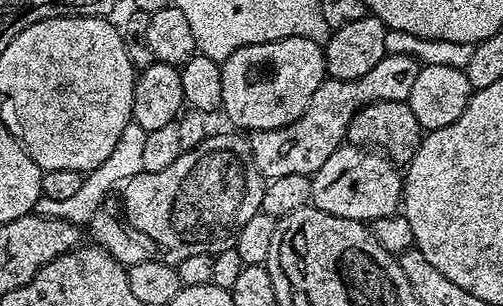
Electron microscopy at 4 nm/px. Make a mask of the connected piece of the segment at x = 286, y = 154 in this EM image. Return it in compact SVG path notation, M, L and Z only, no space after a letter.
M388 54L360 78L351 80L322 81L320 90L312 94L308 110L288 126L276 130L260 130L249 133L250 149L256 166L262 171L267 181L285 178L288 174L304 174L313 177L314 173L332 158L337 148L341 148L347 139L346 131L352 118L361 108L378 102L407 101L411 87L416 81L420 69L419 62L408 54Z

